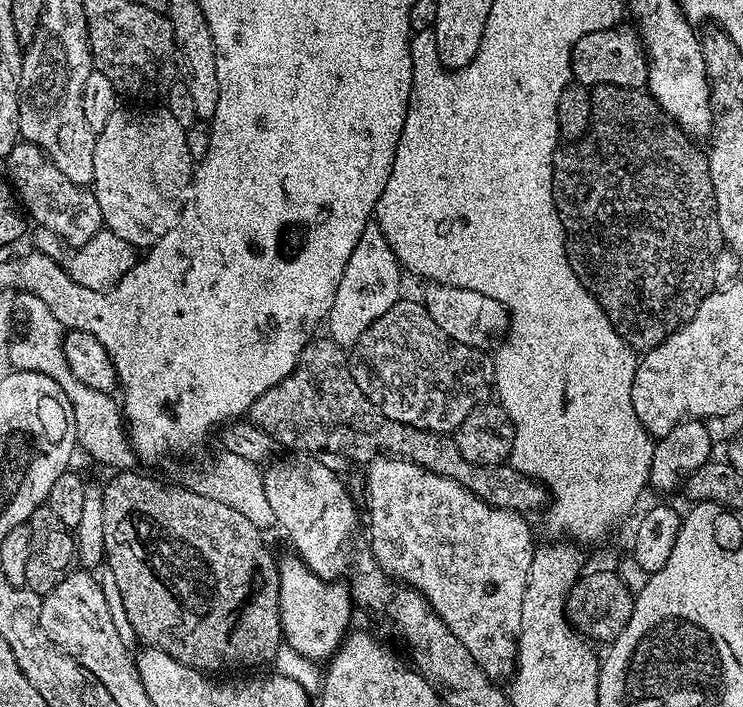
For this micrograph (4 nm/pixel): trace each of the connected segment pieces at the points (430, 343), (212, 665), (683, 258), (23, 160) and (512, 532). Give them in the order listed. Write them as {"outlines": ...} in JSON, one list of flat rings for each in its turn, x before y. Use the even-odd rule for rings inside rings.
{"outlines":[[[401,298,397,304,390,306,390,310,386,310,386,314,382,314,382,318,378,318,360,335,356,345,348,352,348,369,358,386,358,390,362,390,362,394,366,394,369,402,386,418,390,418,394,422,402,422,406,426,421,428,427,432,452,434,455,433,456,427,466,418,466,414,470,414,470,410,474,410,479,404,485,403,493,393,495,365,493,357,491,355,488,357,488,354,485,349,463,345,454,341,443,330,438,330,438,322,434,322,434,318,430,318,430,314,425,310,423,303,419,299,408,300,408,298]],[[120,470,104,488,104,497,100,500,100,532,104,535,104,556,108,559,108,568,112,571,112,580,116,583,116,592,120,595,120,604,124,607,124,616,128,624,144,639,145,645,161,648,170,658,186,666,196,668,205,674,228,674,231,668,256,668,259,664,271,665,276,659,276,651,282,643,280,631,280,570,277,557,272,557,270,549,264,545,265,533,250,518,238,514,214,498,194,494,189,488,163,484,152,476,143,476,133,470]],[[598,84,591,89,592,120,586,131,571,142,564,142,552,155,552,194,560,209,560,221,564,227,564,249,574,274,588,287,588,293,600,303,610,318,614,330,637,353,658,346,672,332,694,318,694,310,702,306,705,298,717,287,714,282,714,258,722,251,723,236,718,226,718,206,715,204,714,187,710,182,708,158,703,147,689,138,658,106,651,92,644,88,627,88,613,84]],[[16,143,2,164,8,167,7,179,23,211,29,217,32,215,39,227,52,231,64,246,72,250,86,246,86,242,104,228,102,206,98,206,98,198,91,187,70,182,36,144]],[[381,454,367,465,366,471,368,471,368,536,372,539,370,551,375,556,380,569,392,577,393,581,403,582,407,587,415,588,440,616,446,627,455,634,458,642,462,642,462,646,466,646,466,650,470,650,474,662,478,662,478,666,482,666,482,670,487,676,493,678,511,677,516,670,522,594,525,593,526,578,534,549,532,528,524,521,527,519,519,512,511,512,508,508,495,508,492,504,487,504,482,498,478,498,473,492,466,490,457,480,434,474,430,470,418,466,412,460,401,460,388,454]]]}

